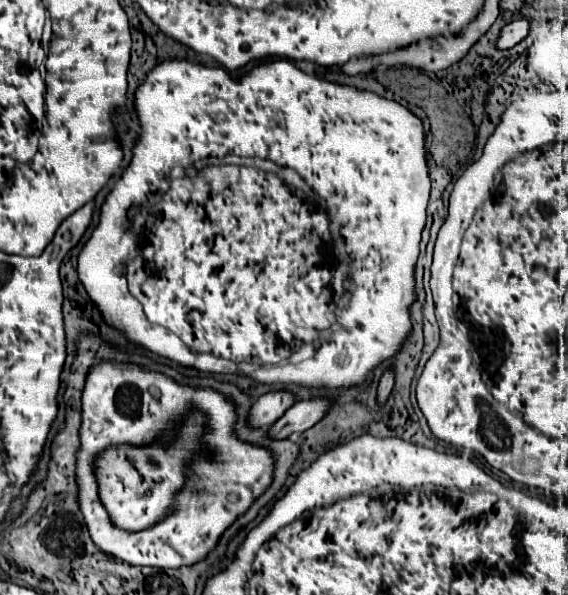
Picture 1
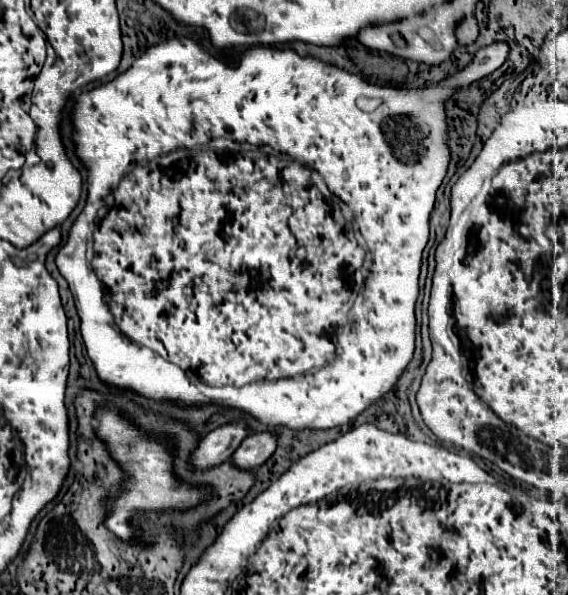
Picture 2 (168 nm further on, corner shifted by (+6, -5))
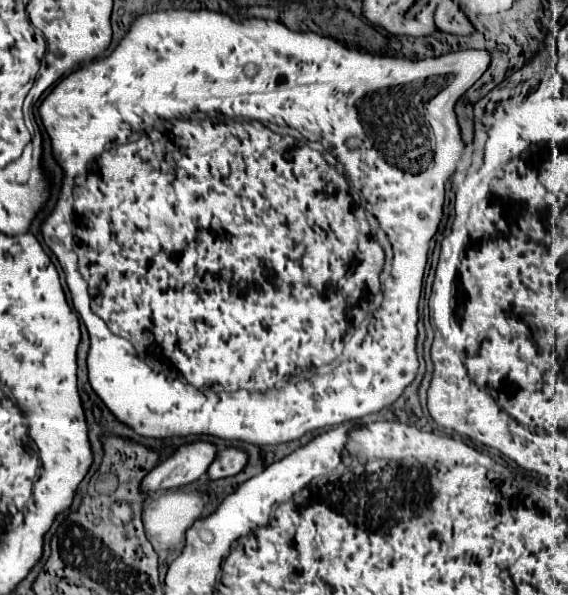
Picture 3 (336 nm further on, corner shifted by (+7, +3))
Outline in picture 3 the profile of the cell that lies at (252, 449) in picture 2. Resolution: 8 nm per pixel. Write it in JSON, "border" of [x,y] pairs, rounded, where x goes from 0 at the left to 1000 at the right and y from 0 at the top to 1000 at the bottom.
{"border":[[[394,755],[380,765],[380,771],[370,778],[363,798],[366,805],[391,805],[391,802],[405,802],[405,798],[415,798],[426,792],[426,785],[433,782],[433,761],[426,755]]]}

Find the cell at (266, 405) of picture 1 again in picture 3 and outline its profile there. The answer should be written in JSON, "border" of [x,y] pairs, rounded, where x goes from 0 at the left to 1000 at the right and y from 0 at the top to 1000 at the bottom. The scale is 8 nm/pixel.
{"border":[[[349,741],[320,748],[303,768],[275,782],[250,805],[254,829],[268,829],[278,822],[310,822],[352,805],[356,798],[363,798],[377,768],[380,768],[380,751],[373,745]]]}

